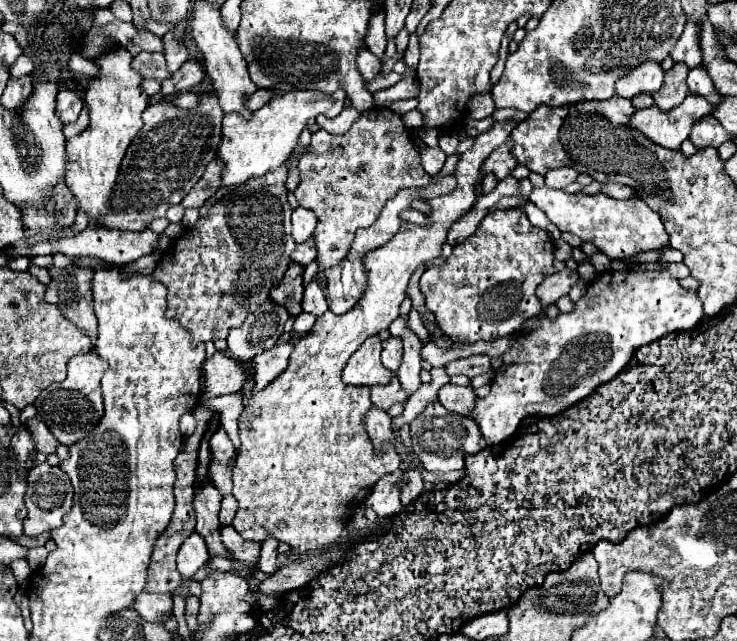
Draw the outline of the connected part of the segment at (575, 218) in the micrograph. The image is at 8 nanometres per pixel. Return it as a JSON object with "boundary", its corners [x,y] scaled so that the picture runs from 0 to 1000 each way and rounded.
{"boundary":[[[727,292],[719,301],[719,314],[727,317],[760,360],[771,360],[784,367],[790,376],[801,376],[828,404],[858,404],[866,395],[906,382],[906,363],[896,345],[896,335],[890,335],[890,329],[885,329],[871,310],[839,314],[820,301],[776,304],[768,298]]]}

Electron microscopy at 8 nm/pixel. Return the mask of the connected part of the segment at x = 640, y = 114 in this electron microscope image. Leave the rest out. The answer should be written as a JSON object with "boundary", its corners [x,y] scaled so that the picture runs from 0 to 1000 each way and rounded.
{"boundary":[[[936,145],[928,161],[912,173],[898,176],[890,164],[863,173],[855,183],[855,195],[890,226],[901,232],[920,232],[934,217],[942,189],[963,179],[966,173],[969,167],[955,151]]]}

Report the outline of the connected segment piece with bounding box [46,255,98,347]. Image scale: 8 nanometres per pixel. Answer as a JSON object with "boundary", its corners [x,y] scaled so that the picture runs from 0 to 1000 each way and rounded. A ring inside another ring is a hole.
{"boundary":[[[73,398],[68,429],[71,429],[71,441],[62,451],[62,470],[76,473],[76,479],[87,488],[87,495],[95,498],[109,516],[114,516],[122,526],[125,541],[130,541],[133,501],[130,501],[130,491],[128,491],[128,479],[125,479],[125,457],[119,454],[119,435],[125,435],[125,420],[98,413],[98,401]]]}

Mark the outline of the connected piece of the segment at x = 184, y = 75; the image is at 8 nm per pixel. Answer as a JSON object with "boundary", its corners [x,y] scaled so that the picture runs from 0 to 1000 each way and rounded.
{"boundary":[[[255,92],[239,114],[233,114],[231,123],[220,126],[220,148],[242,148],[242,145],[252,145],[258,136],[266,136],[277,120],[277,108],[271,101],[271,95],[266,92]]]}

